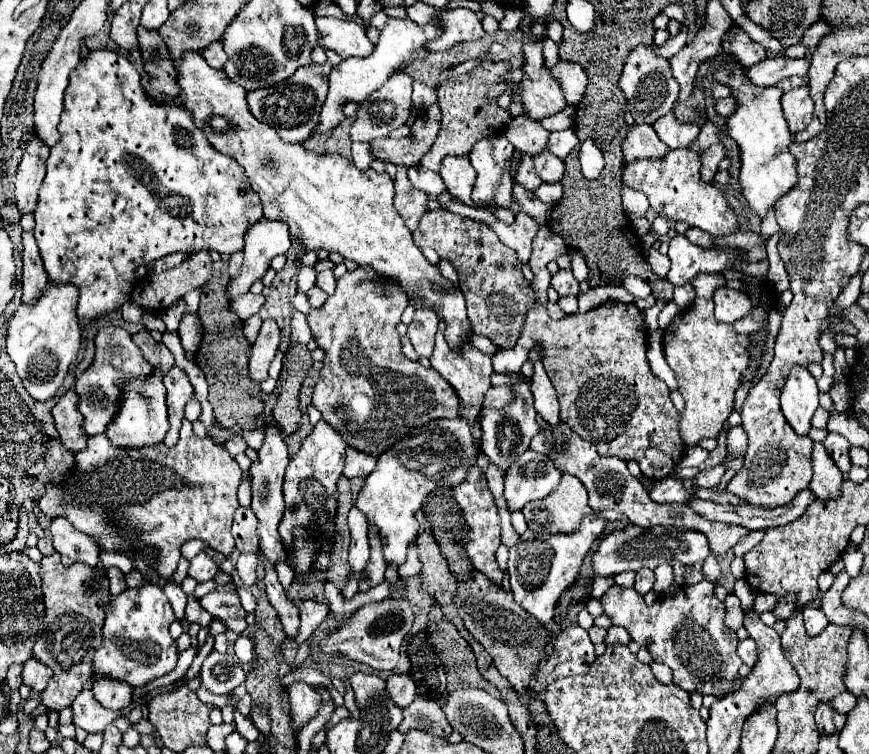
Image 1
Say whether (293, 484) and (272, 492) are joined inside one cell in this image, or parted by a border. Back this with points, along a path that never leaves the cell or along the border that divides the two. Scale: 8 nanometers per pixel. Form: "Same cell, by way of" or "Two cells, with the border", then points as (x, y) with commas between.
Two cells, with the border (286, 555), (285, 547), (282, 545), (278, 531), (278, 525), (285, 511), (283, 482), (285, 470), (291, 458)

